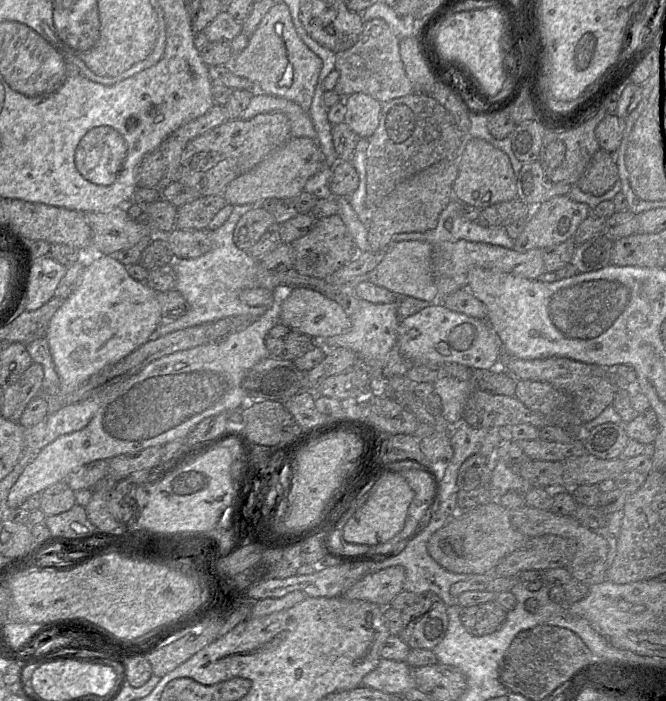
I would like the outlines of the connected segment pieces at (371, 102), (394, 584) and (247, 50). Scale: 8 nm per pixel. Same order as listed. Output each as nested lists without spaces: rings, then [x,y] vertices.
[[[365,93],[351,94],[344,101],[344,122],[360,138],[370,138],[379,125],[382,103]]]
[[[395,564],[365,575],[346,590],[343,596],[349,600],[366,600],[387,607],[404,590],[405,579],[405,566]]]
[[[280,1],[275,3],[262,18],[254,32],[249,36],[247,46],[230,62],[230,70],[252,83],[255,92],[285,98],[298,104],[309,113],[312,98],[322,69],[322,59],[302,40],[296,31],[288,6]]]

